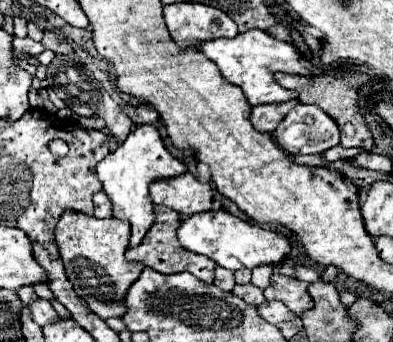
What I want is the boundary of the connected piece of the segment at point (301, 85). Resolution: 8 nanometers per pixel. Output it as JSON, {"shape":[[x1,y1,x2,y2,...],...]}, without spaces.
{"shape":[[275,74,275,80,281,82,283,88,295,90,299,92,299,102,303,104,315,104,319,106,325,114,329,114,339,130,341,130,341,146,343,148,363,148,367,152,371,152,373,148,373,136,363,120,361,108,359,108,359,84,355,82,345,82,343,76,315,76,315,78,307,78,307,76,291,76,291,74]]}

